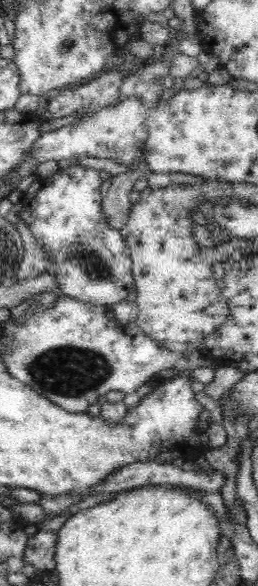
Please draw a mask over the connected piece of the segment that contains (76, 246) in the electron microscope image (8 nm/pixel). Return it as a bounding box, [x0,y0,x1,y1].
[21,165,135,306]

